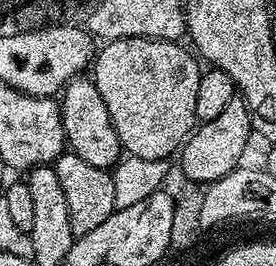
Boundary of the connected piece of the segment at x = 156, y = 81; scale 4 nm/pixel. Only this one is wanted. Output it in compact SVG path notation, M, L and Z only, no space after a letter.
M118 38L115 42L105 43L97 51L96 57L93 59L92 71L94 70L94 74L92 73L92 81L100 92L100 100L104 100L104 108L108 108L108 116L112 120L112 128L116 128L116 136L120 140L123 151L129 157L143 158L146 162L160 162L169 159L169 154L177 155L179 153L182 143L190 137L195 129L196 88L200 88L203 71L201 69L198 70L199 59L189 49L186 51L184 47L178 45L182 44L179 44L177 41L165 42L163 38Z

